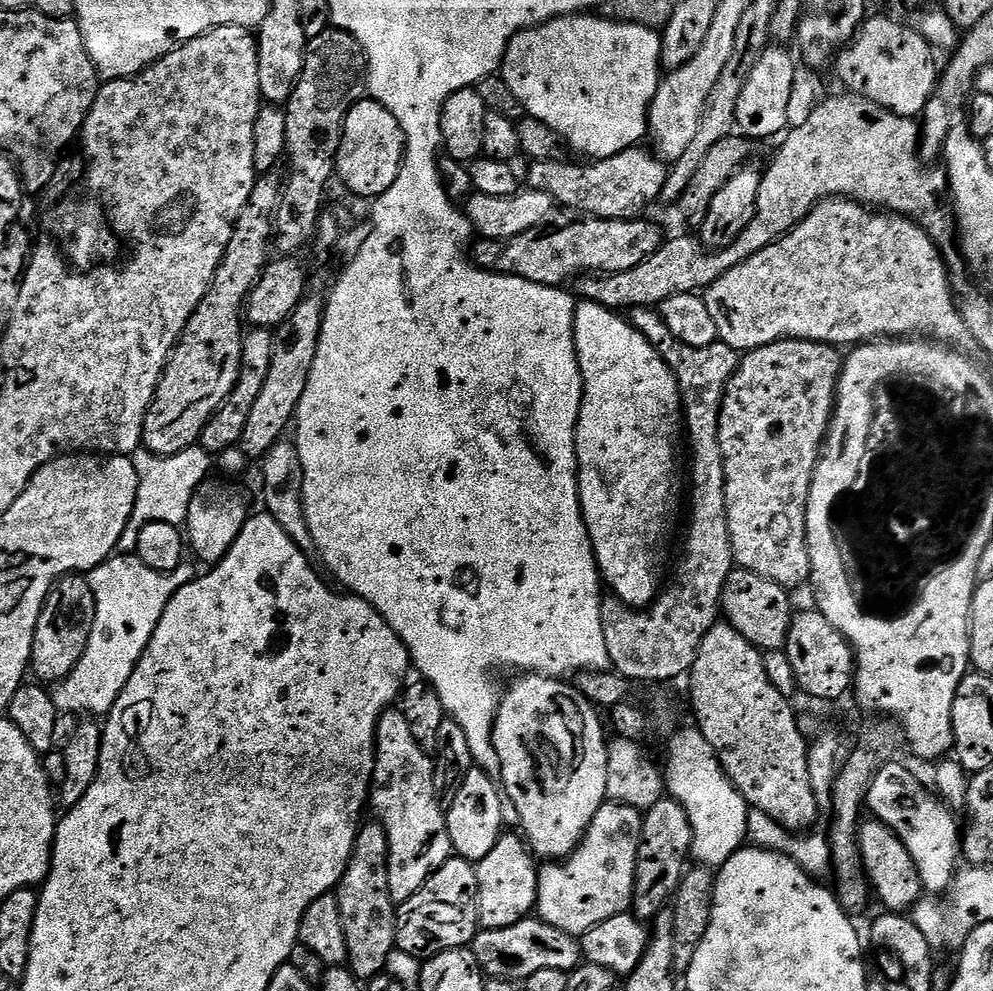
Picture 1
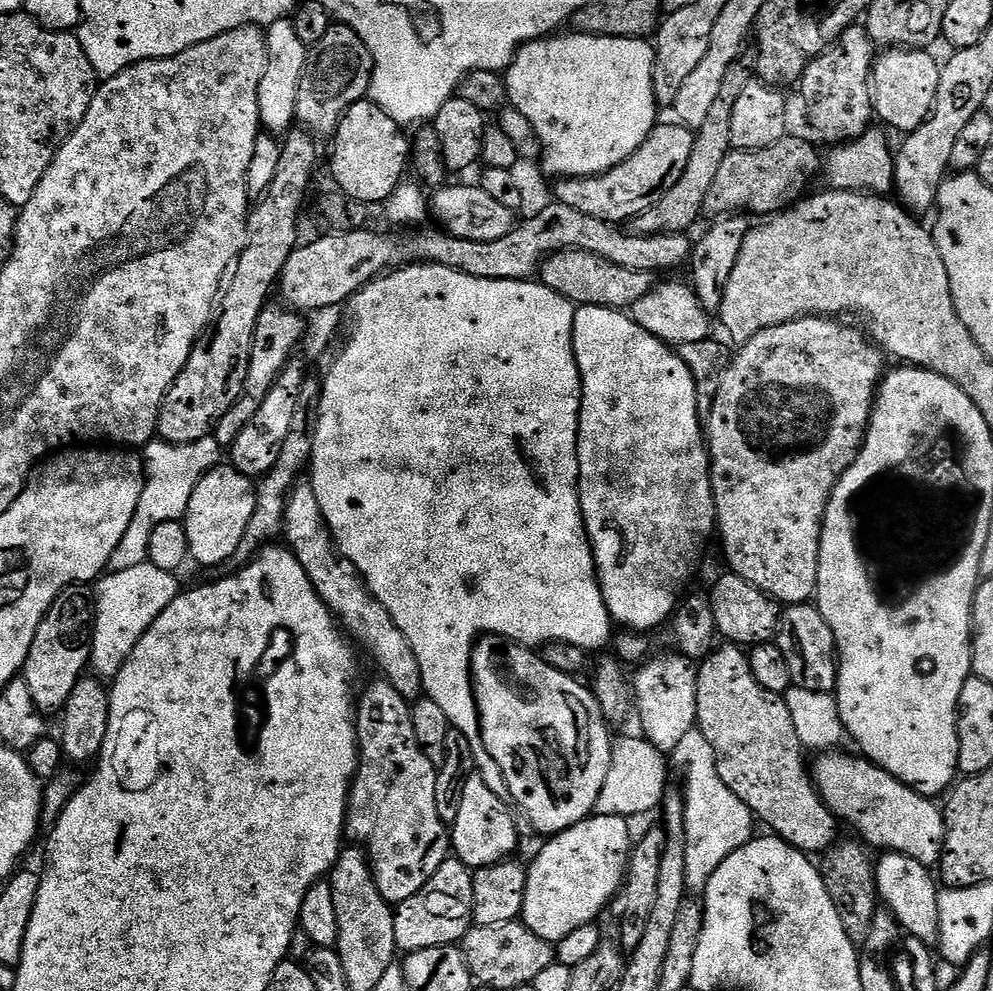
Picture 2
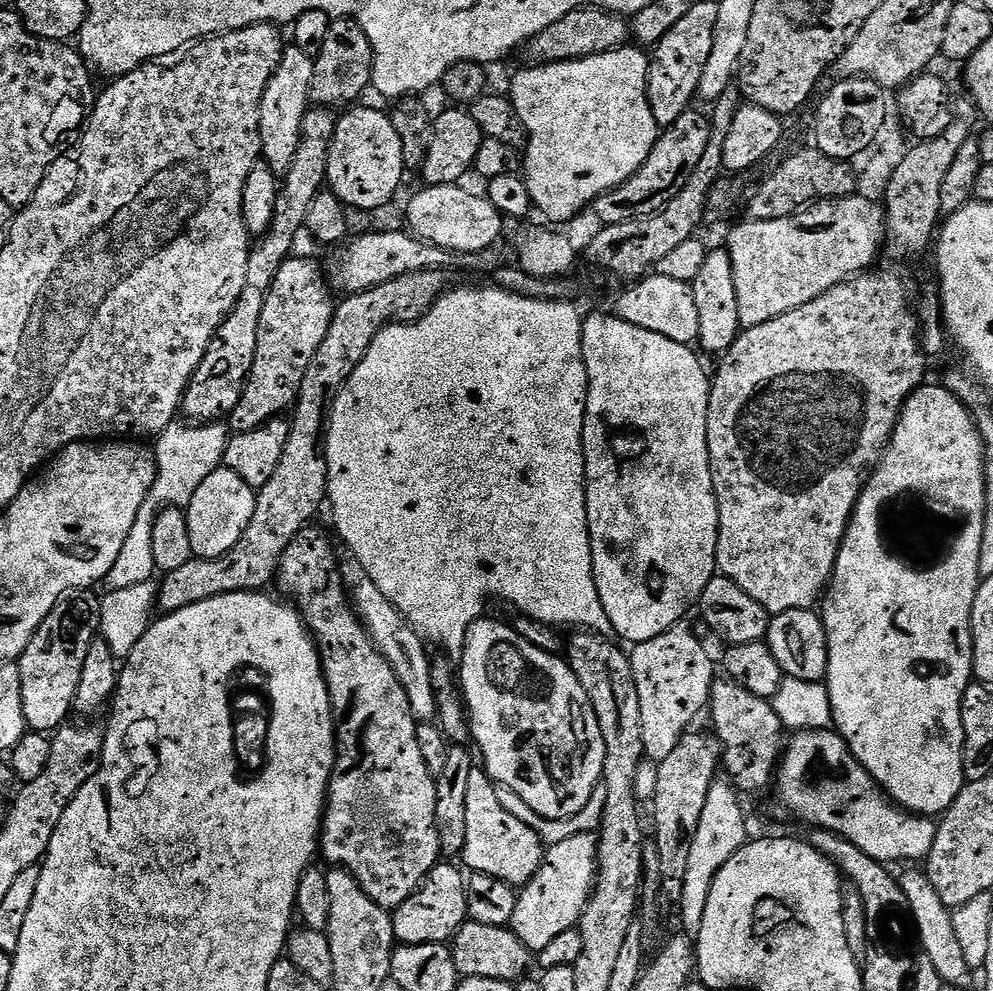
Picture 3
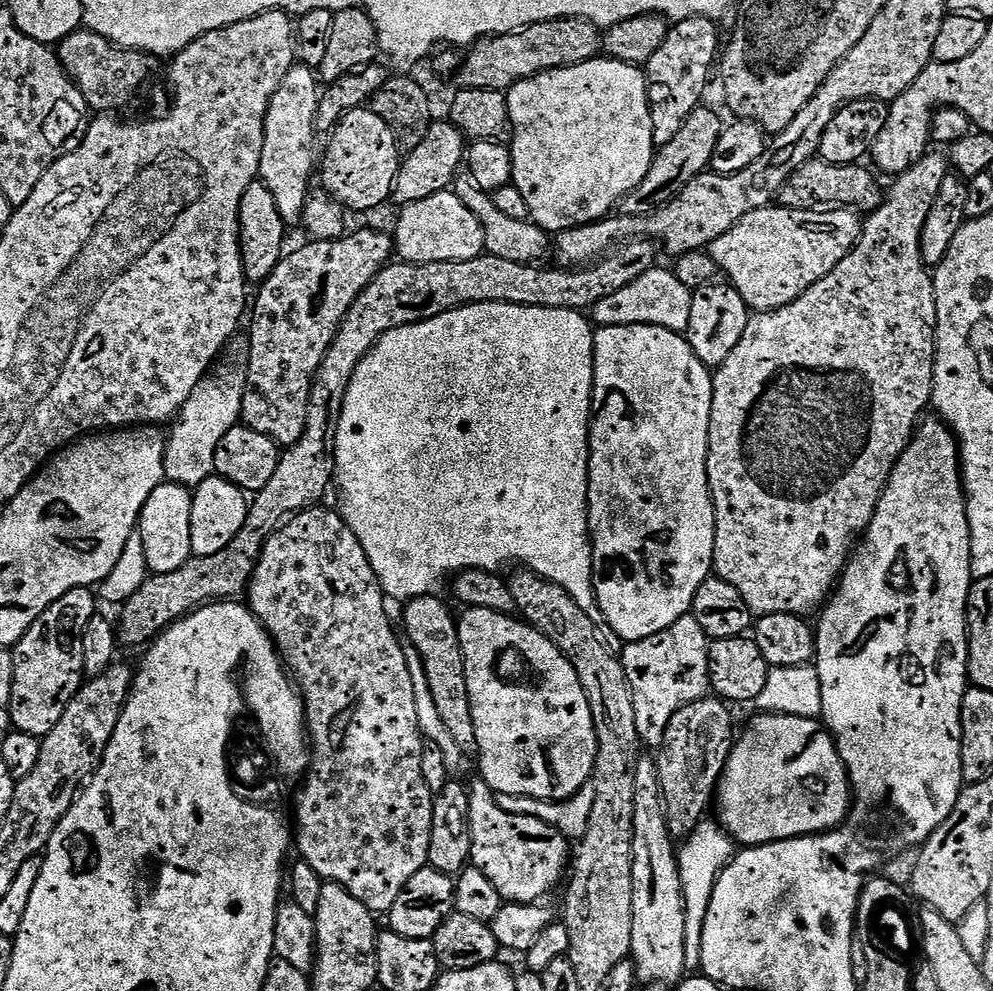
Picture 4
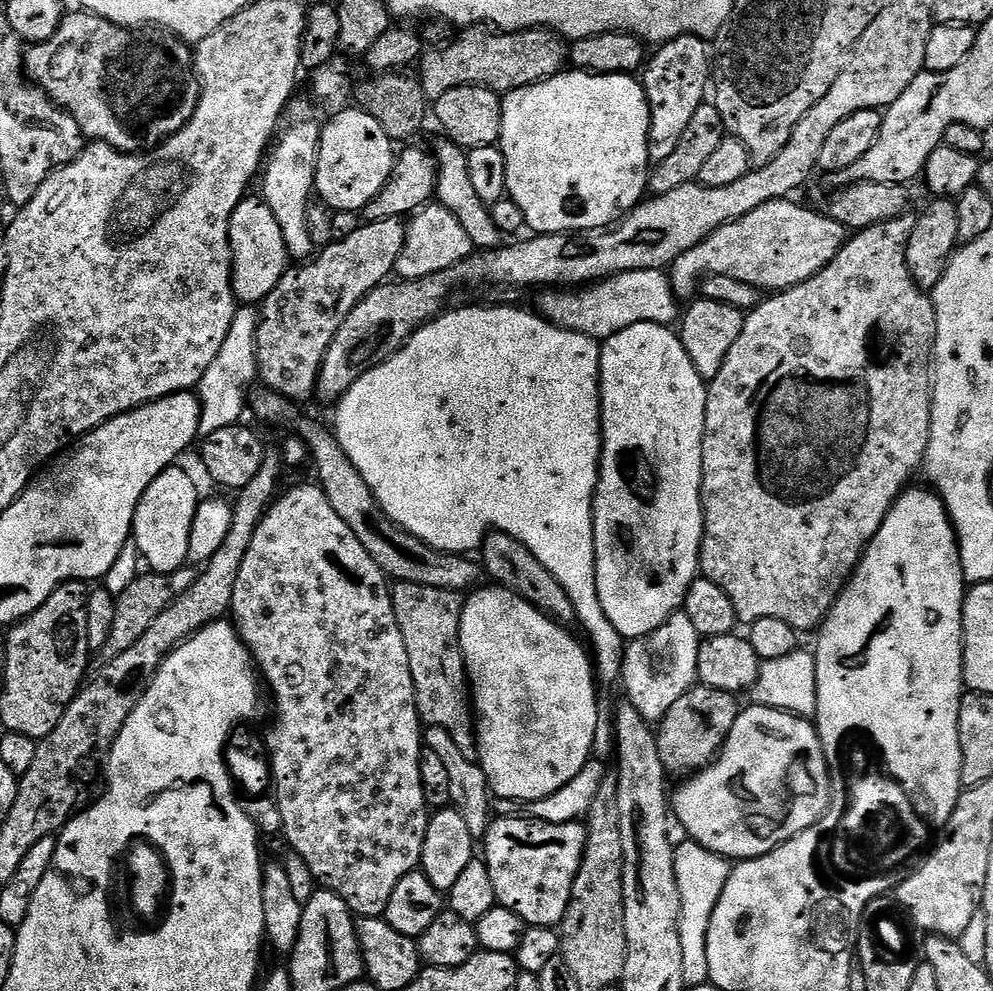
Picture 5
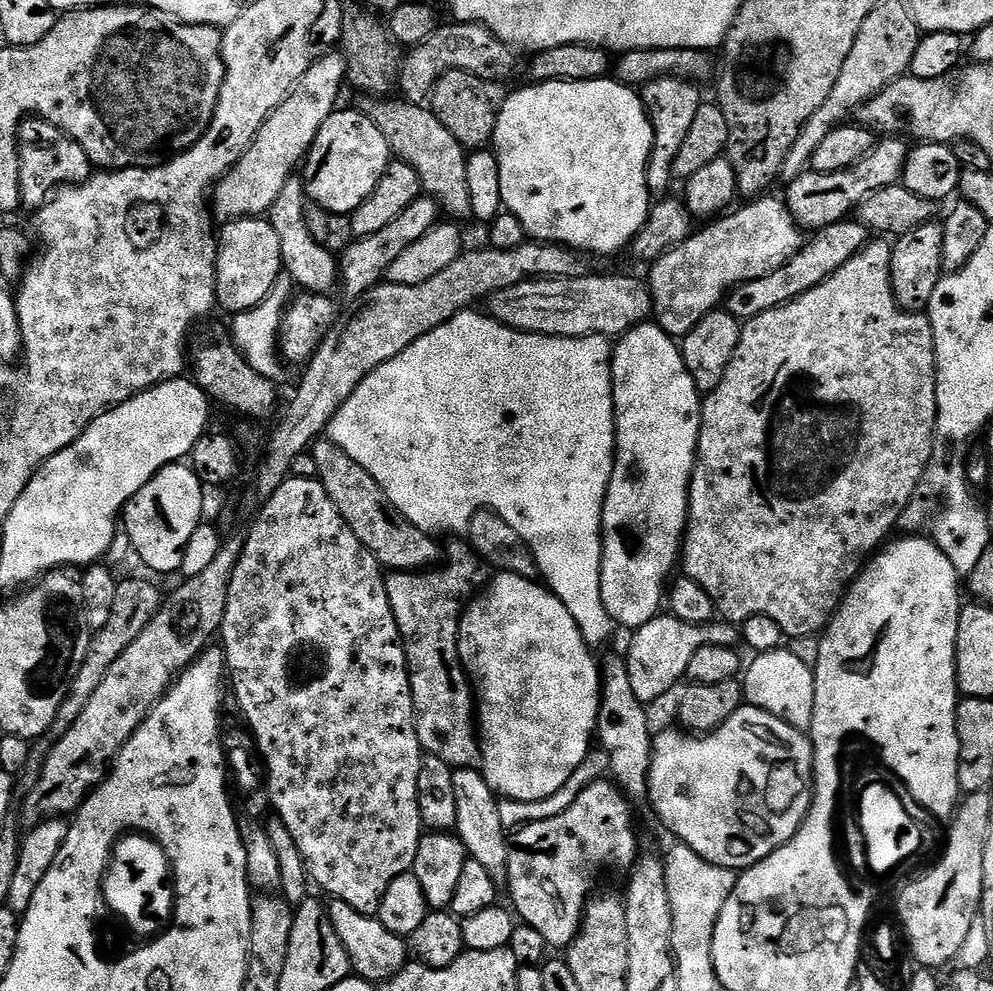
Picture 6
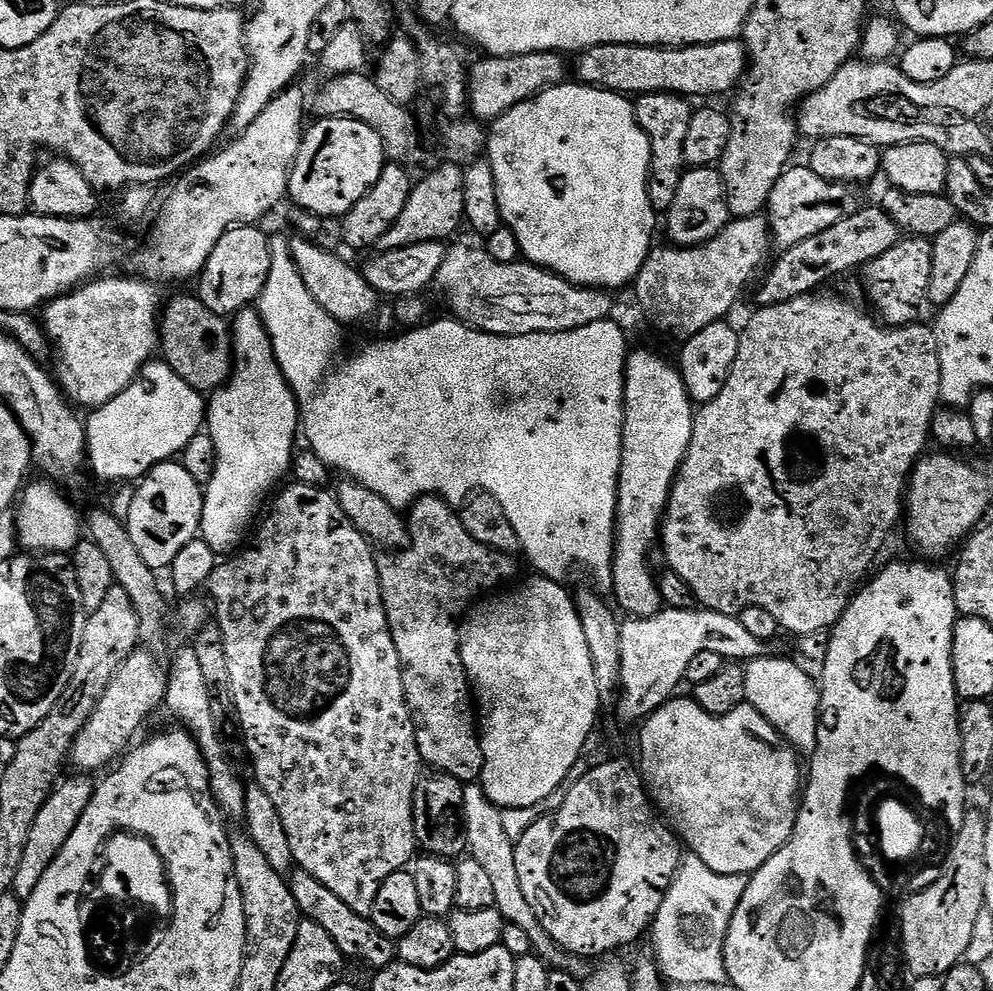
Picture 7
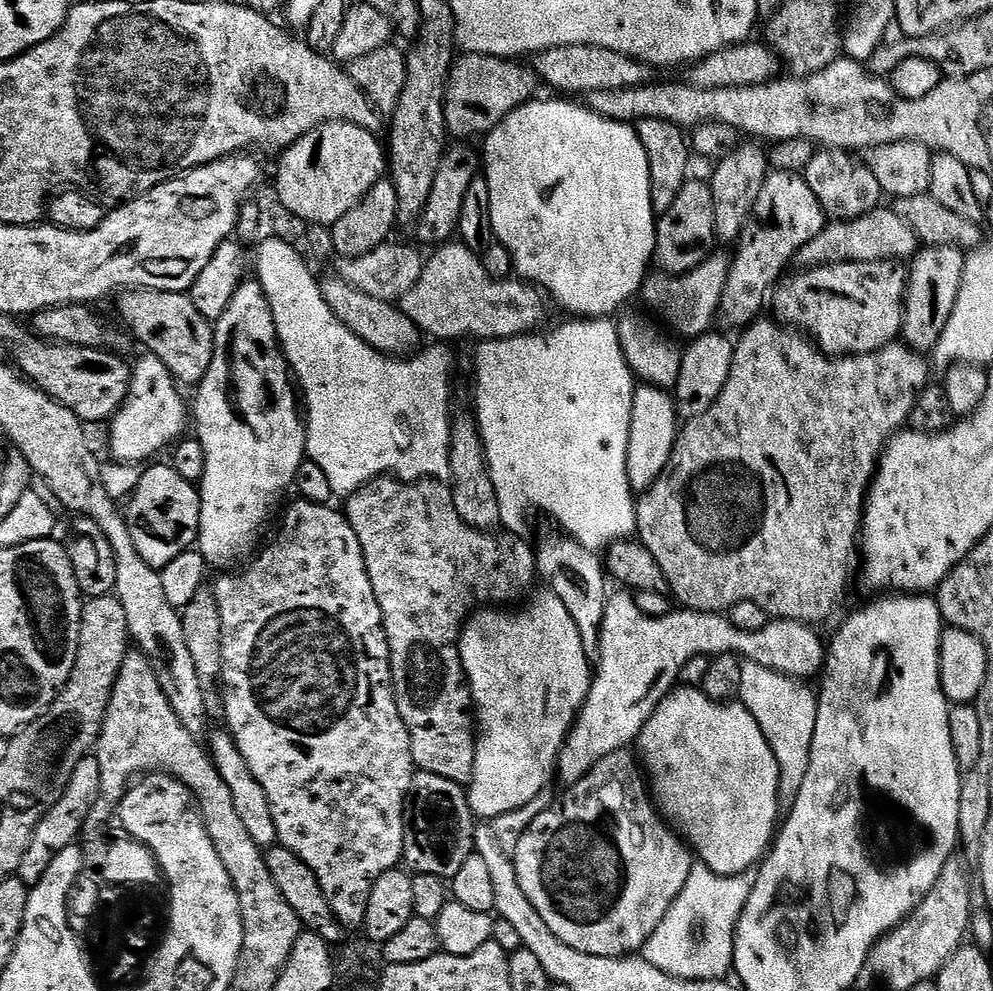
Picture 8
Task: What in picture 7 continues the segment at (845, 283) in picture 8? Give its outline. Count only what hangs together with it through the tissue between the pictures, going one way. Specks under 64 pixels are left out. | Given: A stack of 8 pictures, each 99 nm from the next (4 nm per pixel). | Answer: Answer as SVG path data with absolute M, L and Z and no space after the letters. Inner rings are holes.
M923 236L901 238L893 248L886 250L886 254L882 254L882 258L874 258L863 265L864 288L868 291L868 300L876 307L875 315L885 325L904 328L921 319L920 307L928 300L933 266L932 240Z

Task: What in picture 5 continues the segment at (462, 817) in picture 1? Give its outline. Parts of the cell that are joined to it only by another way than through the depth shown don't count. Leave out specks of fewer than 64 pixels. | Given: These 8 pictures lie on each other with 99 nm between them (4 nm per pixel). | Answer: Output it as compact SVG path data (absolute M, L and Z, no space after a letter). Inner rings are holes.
M523 815L502 816L493 819L488 832L482 838L484 853L482 859L490 870L490 882L494 882L496 903L501 908L518 914L528 926L546 926L556 928L570 906L574 890L574 878L580 869L584 857L584 847L588 837L587 827L583 823L551 824L548 821L525 818Z

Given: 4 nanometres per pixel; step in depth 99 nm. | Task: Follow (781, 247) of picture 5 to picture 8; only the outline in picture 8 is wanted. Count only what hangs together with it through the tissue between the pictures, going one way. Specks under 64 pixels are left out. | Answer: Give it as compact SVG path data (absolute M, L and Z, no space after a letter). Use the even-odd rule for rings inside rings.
M720 255L708 256L706 262L702 262L702 266L694 266L694 270L690 270L686 274L675 276L669 272L653 271L645 279L642 289L645 304L643 307L649 313L659 317L677 337L688 336L687 338L695 338L703 336L717 323L722 292L726 290L730 260L727 255L725 257Z

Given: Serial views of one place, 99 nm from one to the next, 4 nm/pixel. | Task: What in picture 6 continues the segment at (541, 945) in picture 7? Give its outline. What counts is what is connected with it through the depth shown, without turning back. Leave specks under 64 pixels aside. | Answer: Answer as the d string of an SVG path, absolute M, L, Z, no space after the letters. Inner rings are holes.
M455 769L452 777L454 778L454 799L458 801L455 835L459 836L463 842L471 860L486 866L486 874L490 874L497 889L507 889L510 840L501 821L500 800L485 781L483 773L477 769Z

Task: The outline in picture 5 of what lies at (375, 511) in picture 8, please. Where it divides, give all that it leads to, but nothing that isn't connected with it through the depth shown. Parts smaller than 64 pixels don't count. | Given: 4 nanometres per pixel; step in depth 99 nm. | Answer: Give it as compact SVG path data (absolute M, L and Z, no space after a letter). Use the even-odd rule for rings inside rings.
M397 583L392 588L392 605L398 618L398 630L402 630L402 642L406 642L406 658L410 658L410 674L414 678L416 709L427 727L440 726L446 730L455 745L466 758L475 761L476 730L474 727L474 705L470 699L468 671L464 669L464 651L460 645L460 610L462 596L458 592L447 592L421 584Z

